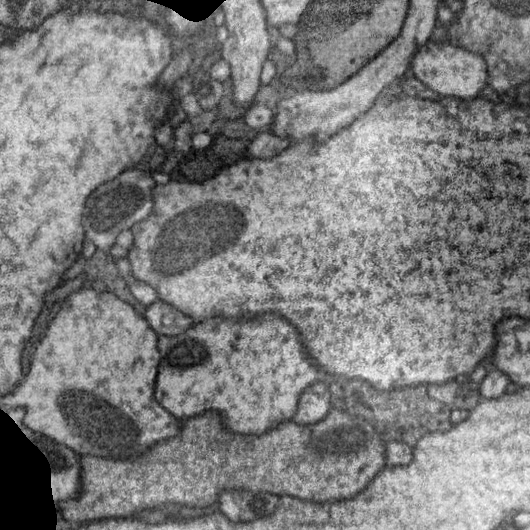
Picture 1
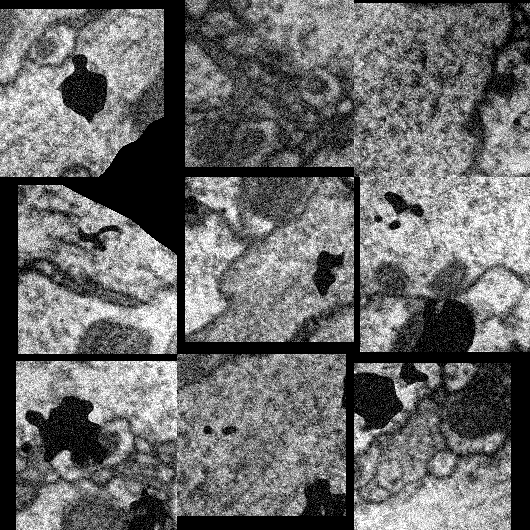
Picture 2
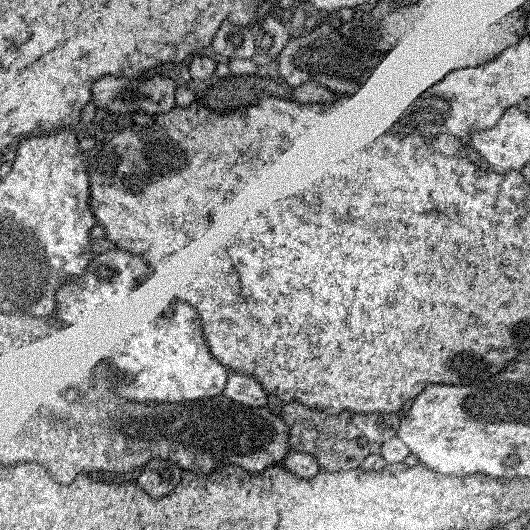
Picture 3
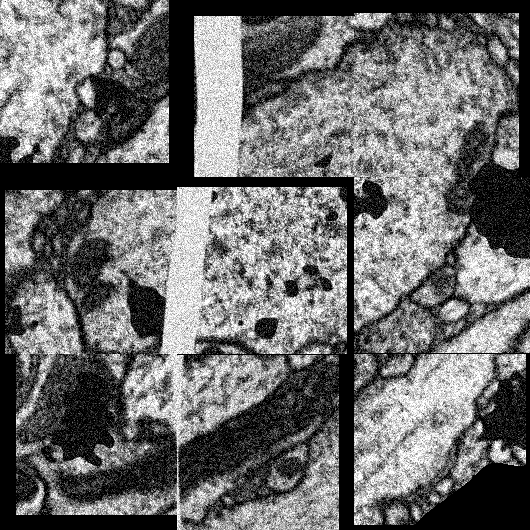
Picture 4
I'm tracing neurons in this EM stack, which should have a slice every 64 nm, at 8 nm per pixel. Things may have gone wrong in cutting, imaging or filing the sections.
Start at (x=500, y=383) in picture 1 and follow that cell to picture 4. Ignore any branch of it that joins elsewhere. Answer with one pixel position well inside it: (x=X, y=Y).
(x=452, y=310)

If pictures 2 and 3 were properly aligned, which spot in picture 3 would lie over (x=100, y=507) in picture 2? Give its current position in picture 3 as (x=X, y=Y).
(x=155, y=152)

